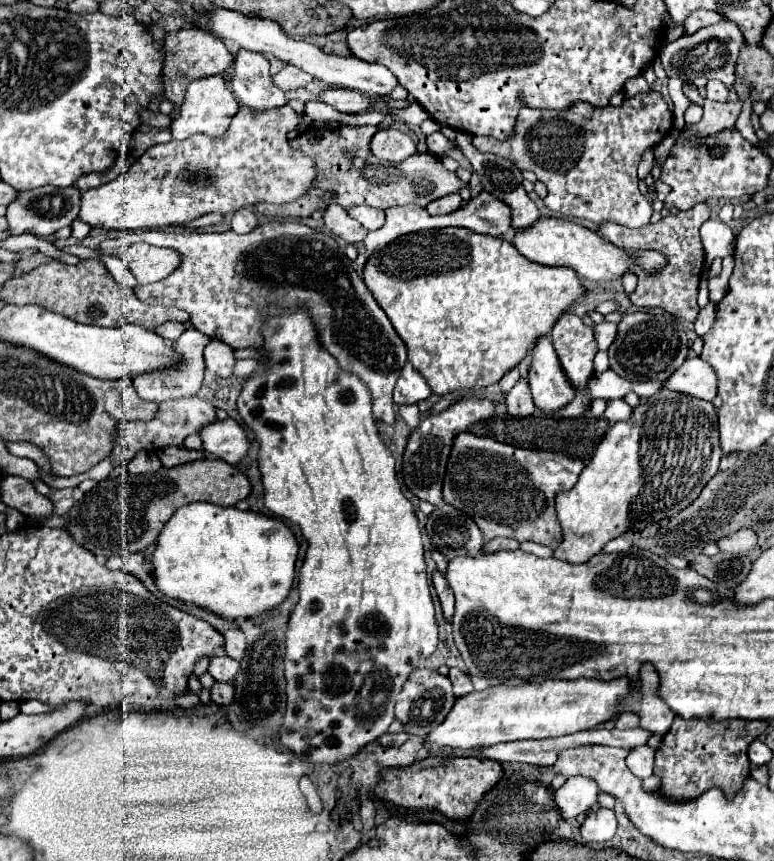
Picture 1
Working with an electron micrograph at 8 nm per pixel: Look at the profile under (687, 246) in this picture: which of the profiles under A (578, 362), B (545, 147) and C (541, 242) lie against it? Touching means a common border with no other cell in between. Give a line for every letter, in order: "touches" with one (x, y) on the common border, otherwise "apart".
A: apart
B: touches (624, 225)
C: touches (613, 244)

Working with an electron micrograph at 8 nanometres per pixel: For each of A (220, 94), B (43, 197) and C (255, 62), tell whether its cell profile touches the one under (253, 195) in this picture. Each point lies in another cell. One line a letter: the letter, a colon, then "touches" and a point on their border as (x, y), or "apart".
A: touches (207, 134)
B: touches (79, 204)
C: touches (263, 111)

